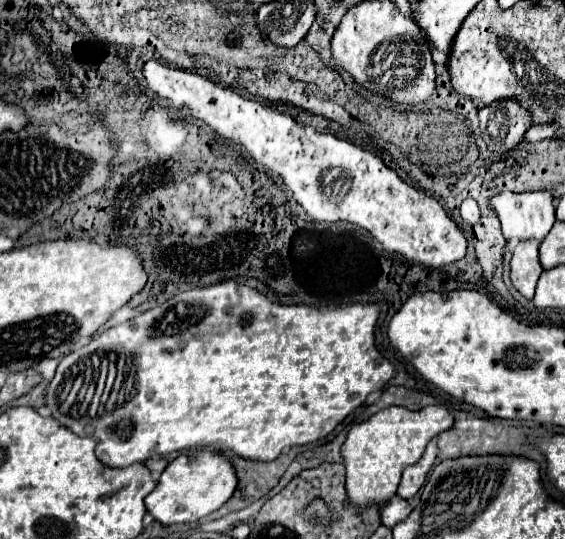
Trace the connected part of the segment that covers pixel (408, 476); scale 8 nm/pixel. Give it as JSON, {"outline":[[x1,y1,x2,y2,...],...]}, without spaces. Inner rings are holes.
{"outline":[[430,441,426,445,426,451,424,455,420,457,420,461,416,465,410,465,408,469,404,469,402,473,402,481,398,485,398,495,402,499,410,499,414,495,408,495,408,493,418,493,418,489,424,485,424,479,430,471,430,467,434,465,436,461,436,453,438,453,438,447,436,447,436,441]]}

